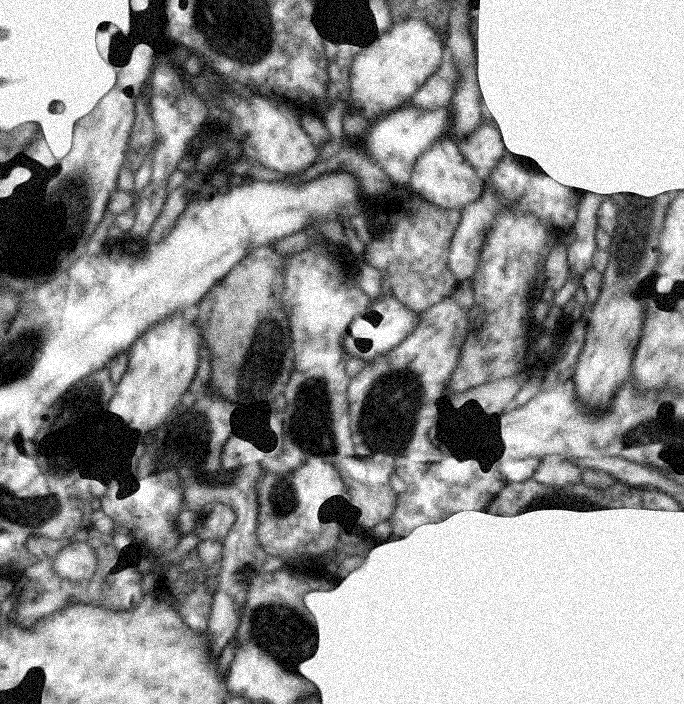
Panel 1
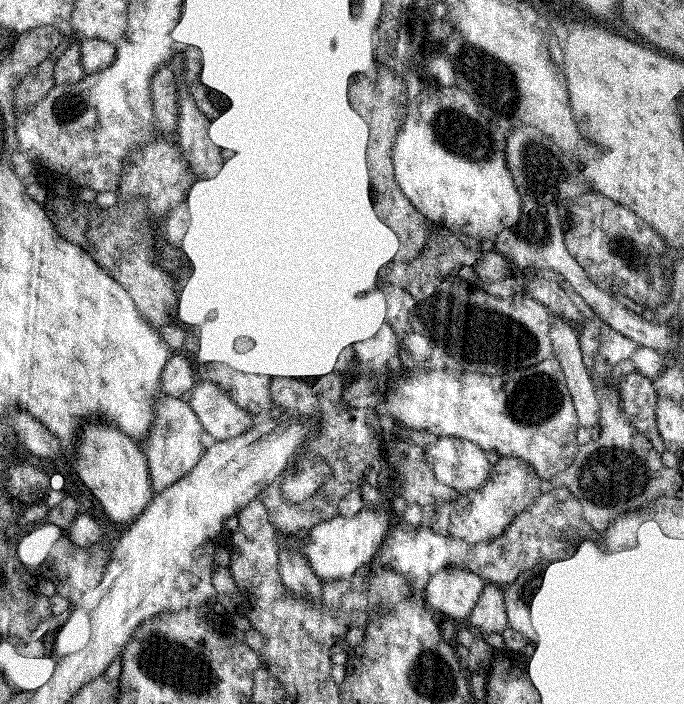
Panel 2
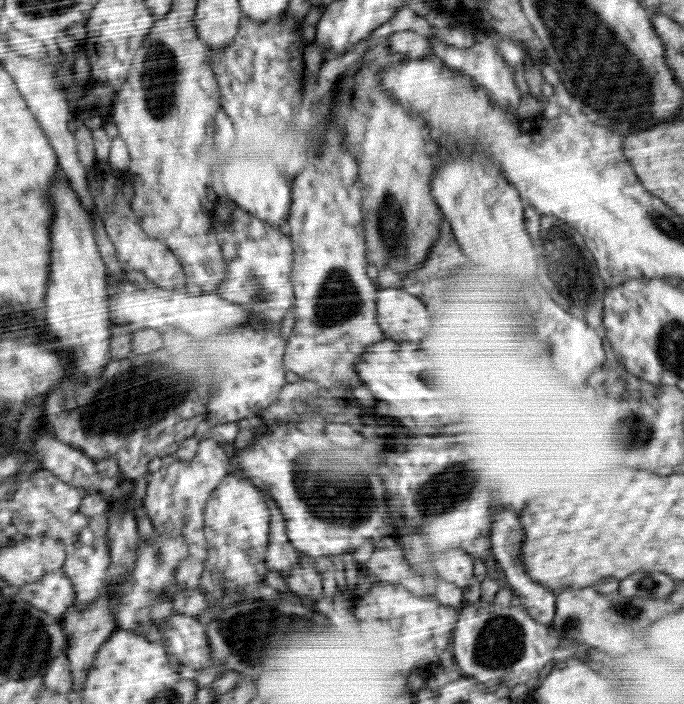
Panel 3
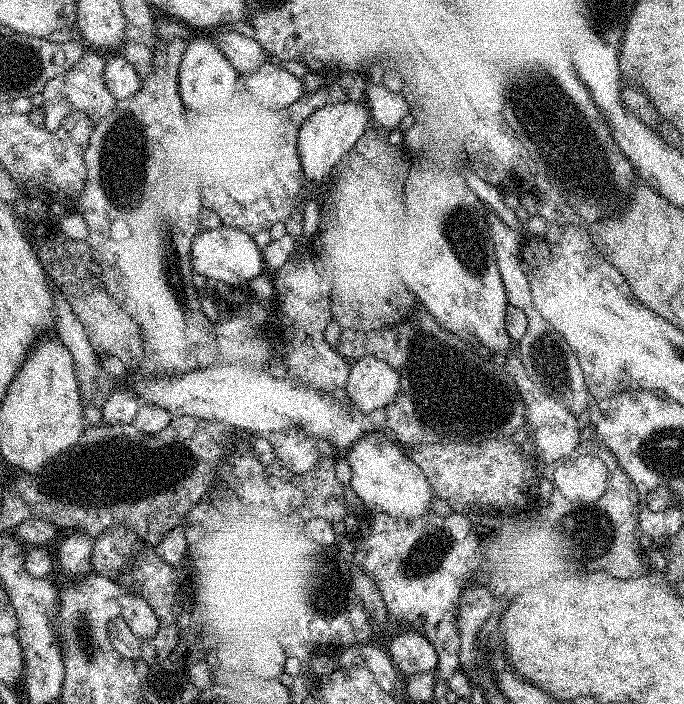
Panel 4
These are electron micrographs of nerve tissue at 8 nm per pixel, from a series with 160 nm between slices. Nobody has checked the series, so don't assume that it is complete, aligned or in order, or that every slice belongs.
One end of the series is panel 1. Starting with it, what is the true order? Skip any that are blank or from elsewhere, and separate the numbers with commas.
1, 3, 4, 2

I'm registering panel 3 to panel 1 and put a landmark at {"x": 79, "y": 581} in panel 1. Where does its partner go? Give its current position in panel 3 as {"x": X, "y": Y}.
{"x": 632, "y": 439}

